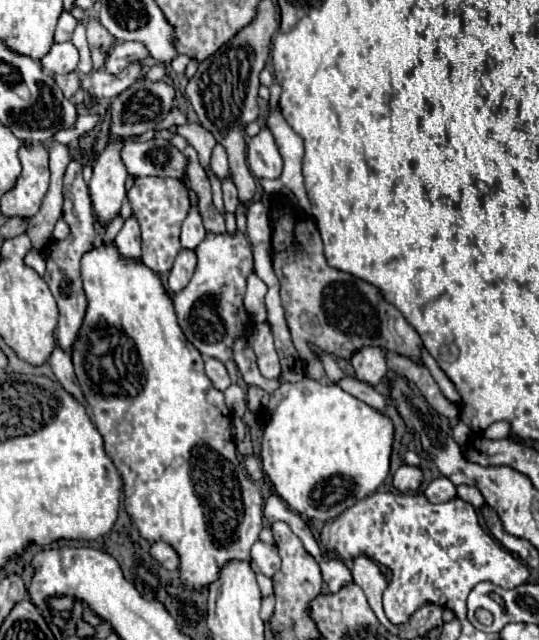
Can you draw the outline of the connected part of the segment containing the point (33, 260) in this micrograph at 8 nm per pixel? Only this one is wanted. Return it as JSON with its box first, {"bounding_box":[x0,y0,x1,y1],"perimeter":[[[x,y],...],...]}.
{"bounding_box":[24,248,46,276],"perimeter":[[[34,248],[26,254],[24,264],[30,266],[30,268],[34,268],[40,276],[44,276],[44,272],[46,272],[46,260],[42,260],[42,256],[38,254],[38,250],[34,250]]]}

